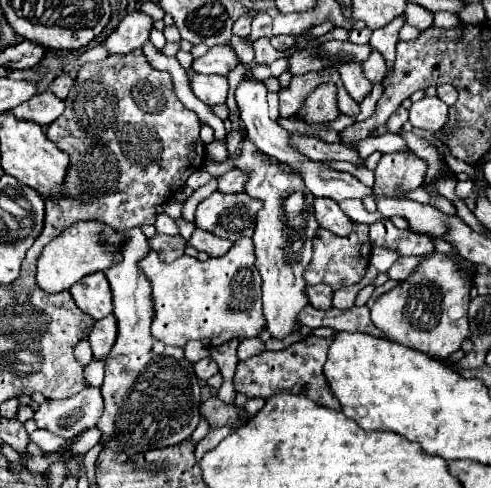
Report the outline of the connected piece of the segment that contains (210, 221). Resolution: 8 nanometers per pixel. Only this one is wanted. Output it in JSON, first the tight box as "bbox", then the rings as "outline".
{"bbox":[195,190,263,240],"outline":[[[215,190],[211,196],[199,202],[195,212],[195,224],[215,236],[239,240],[253,236],[255,214],[263,208],[261,200],[241,194],[223,194]]]}

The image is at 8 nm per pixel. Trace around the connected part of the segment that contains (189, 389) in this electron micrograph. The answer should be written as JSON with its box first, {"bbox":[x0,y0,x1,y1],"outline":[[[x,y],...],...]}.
{"bbox":[97,228,199,456],"outline":[[[139,228],[125,230],[127,242],[121,248],[123,262],[105,270],[105,276],[111,284],[113,292],[113,314],[117,318],[117,340],[107,354],[105,360],[105,380],[101,384],[101,394],[105,400],[105,412],[97,424],[101,430],[101,444],[115,452],[127,452],[135,456],[139,452],[151,448],[167,448],[187,440],[197,422],[199,422],[199,380],[193,372],[193,364],[183,356],[183,348],[165,346],[157,338],[151,336],[149,326],[153,320],[153,302],[151,302],[151,286],[143,272],[137,268],[137,262],[147,256],[149,244],[147,236]]]}

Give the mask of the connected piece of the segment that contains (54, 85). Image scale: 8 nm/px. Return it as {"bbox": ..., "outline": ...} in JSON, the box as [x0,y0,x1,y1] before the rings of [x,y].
{"bbox":[49,74,73,100],"outline":[[[59,74],[59,76],[51,82],[49,90],[51,90],[57,98],[65,100],[67,94],[69,94],[69,90],[71,90],[71,86],[73,86],[73,78],[71,78],[69,74]]]}

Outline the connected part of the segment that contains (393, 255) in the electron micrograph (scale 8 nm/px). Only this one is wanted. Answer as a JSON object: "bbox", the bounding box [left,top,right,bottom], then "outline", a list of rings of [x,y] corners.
{"bbox":[371,248,399,272],"outline":[[[375,248],[371,254],[371,264],[379,270],[379,272],[387,272],[391,268],[391,264],[399,258],[399,254],[395,250],[387,250],[387,248]]]}

